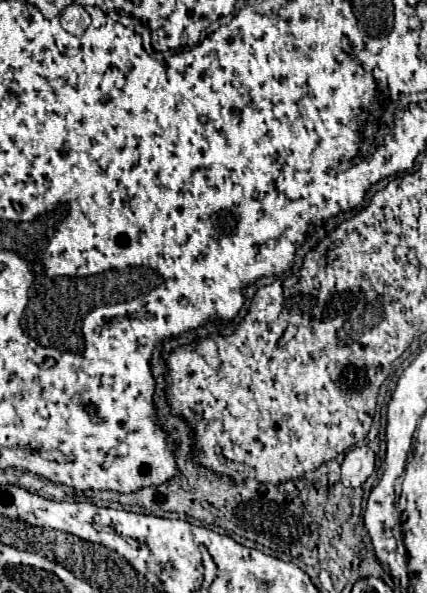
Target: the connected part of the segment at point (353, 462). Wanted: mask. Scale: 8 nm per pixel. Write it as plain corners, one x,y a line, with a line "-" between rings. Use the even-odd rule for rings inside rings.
367,445
351,449
341,463
341,481
345,487
361,487
375,471
375,455

